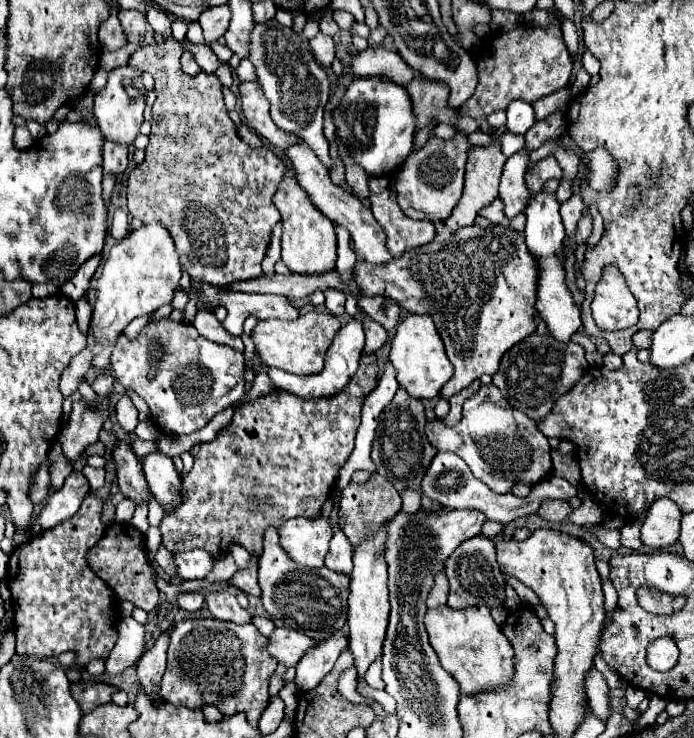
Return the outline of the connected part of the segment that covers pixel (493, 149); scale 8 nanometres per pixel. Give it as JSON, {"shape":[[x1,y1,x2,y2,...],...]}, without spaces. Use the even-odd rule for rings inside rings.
{"shape":[[495,139,491,145,487,147,471,147,467,151,467,173,465,173,465,191,463,197,459,201,459,205,453,209,451,217,445,221,445,225,449,227,449,231,457,231,465,225,473,225,475,217,479,213,479,209,491,205,497,195,499,195,499,181,501,181,501,173,503,173,503,165,505,165,507,157,501,151,501,143,499,139]]}

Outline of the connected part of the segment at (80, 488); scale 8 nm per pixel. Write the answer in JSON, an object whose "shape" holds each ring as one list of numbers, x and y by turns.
{"shape":[[71,473,63,487,55,493,51,493,37,517,37,525,45,527,45,529,51,529,55,525,59,525,61,521,67,521,71,519,77,509,81,507,85,495,91,491,89,487,89,481,85,479,83,473]]}

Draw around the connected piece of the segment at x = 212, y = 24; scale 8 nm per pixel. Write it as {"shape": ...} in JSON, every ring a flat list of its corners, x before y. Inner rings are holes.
{"shape":[[223,5,223,7,211,7,207,9,205,13,201,13,199,17,199,25,203,29,203,35,205,35,205,43,213,43,217,41,229,27,229,21,231,21,231,9,229,5]]}

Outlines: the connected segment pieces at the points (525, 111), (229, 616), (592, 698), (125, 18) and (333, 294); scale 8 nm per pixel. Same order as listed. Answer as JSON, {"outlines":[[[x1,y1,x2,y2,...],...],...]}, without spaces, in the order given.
{"outlines":[[[513,101,506,109,506,129,512,133,525,134,535,123,533,107,525,101]],[[229,591,223,593,207,593,205,595,207,609,215,619,233,621,233,623,247,623,247,611,237,603,235,595]],[[591,667,589,673,585,675,585,689,587,689,585,693,589,697,589,705,591,705,593,713,597,713,599,719,607,721,609,719,609,709,607,709,609,687,607,687,603,675,595,667]],[[119,11,119,21,123,23,125,35,129,39,129,43,137,43,139,47,153,43,153,29,147,23,145,15,141,15,139,11]],[[329,289,325,291,325,307,331,315,343,315,345,313,345,293,337,291,337,289]]]}

